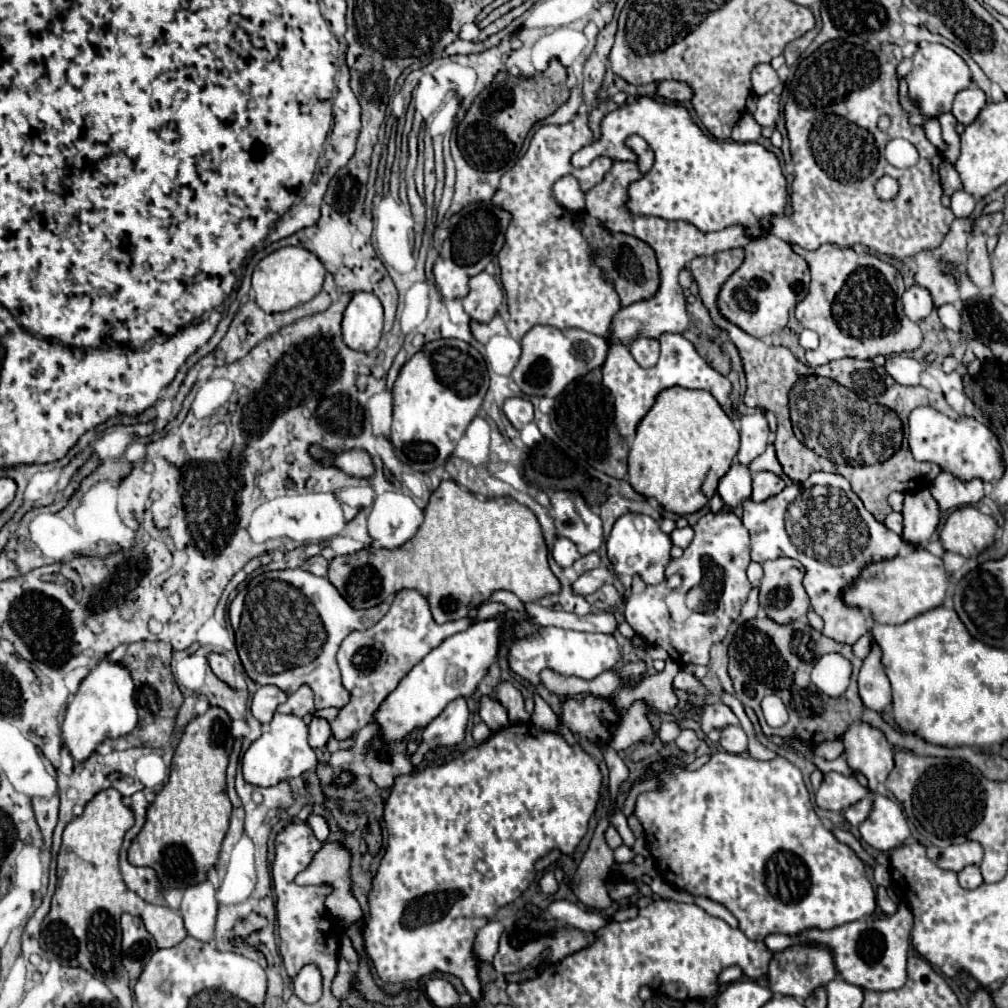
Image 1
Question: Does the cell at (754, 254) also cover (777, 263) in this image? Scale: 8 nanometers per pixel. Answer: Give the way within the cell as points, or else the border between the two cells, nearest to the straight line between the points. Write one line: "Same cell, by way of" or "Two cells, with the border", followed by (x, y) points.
Same cell, by way of (767, 259)

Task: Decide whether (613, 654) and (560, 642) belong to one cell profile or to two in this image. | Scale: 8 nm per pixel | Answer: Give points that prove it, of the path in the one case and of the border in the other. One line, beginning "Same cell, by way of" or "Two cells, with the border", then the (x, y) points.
Same cell, by way of (586, 652)

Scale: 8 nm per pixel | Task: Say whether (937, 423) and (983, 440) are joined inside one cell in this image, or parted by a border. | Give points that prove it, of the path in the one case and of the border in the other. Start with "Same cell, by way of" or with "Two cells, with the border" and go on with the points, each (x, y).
Same cell, by way of (956, 438)

